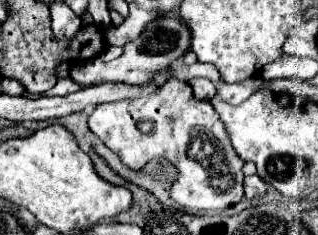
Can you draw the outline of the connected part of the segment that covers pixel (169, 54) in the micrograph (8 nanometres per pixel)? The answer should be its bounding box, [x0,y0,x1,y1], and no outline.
[71,16,191,86]

